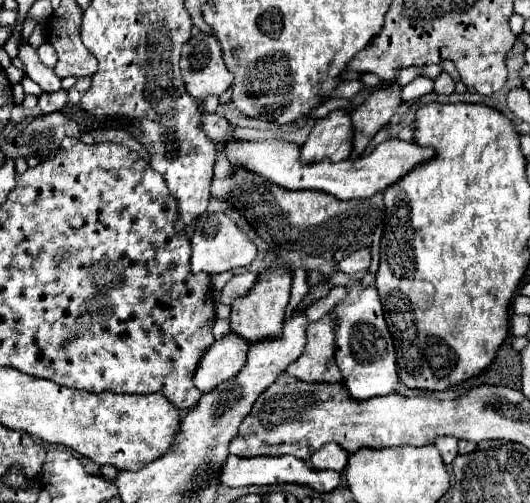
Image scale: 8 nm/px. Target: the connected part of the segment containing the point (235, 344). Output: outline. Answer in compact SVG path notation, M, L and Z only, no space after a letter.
M231 332L215 340L199 362L199 370L193 378L195 386L201 392L211 392L221 382L231 380L245 366L247 352L247 342L243 342L243 338L235 338Z

